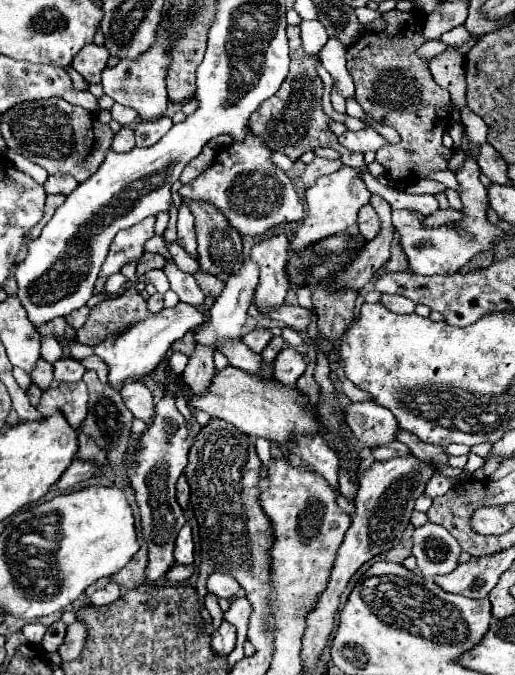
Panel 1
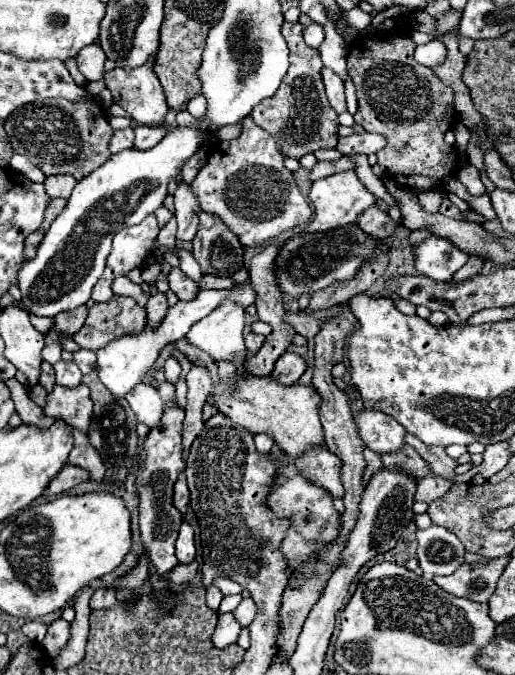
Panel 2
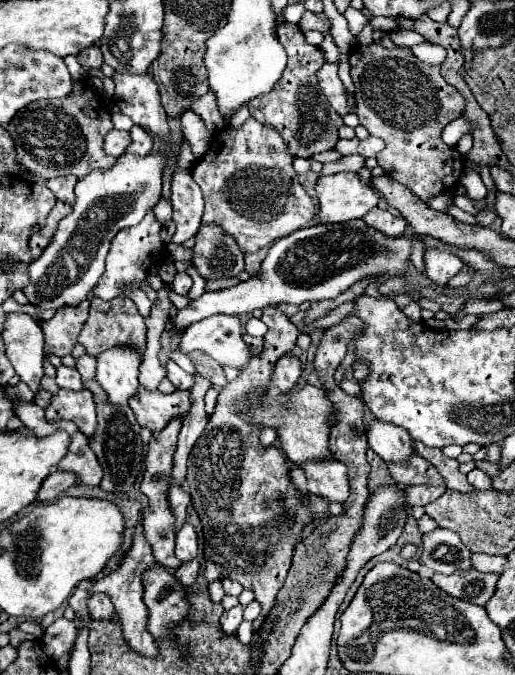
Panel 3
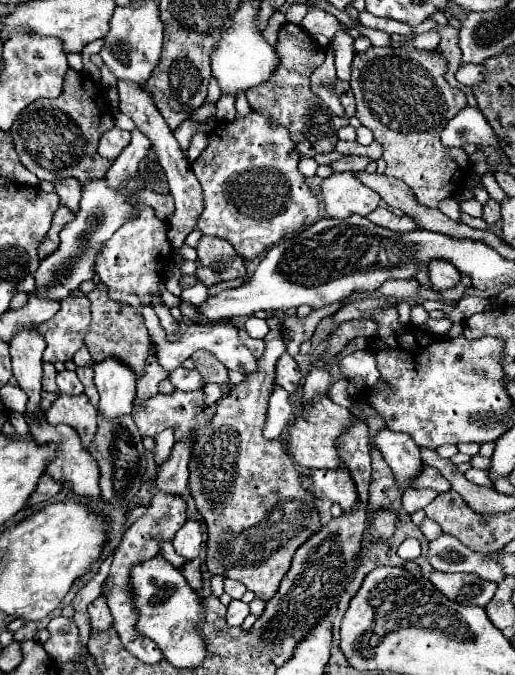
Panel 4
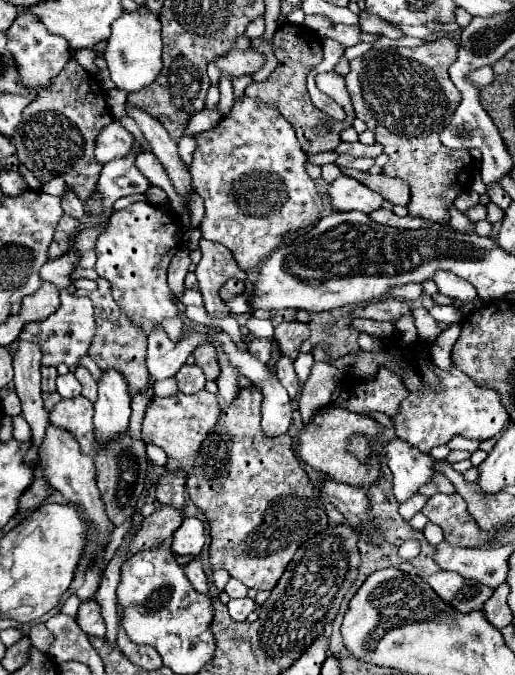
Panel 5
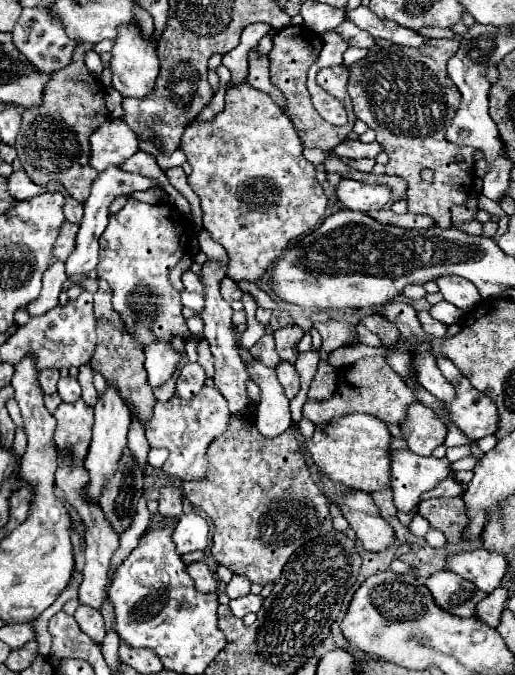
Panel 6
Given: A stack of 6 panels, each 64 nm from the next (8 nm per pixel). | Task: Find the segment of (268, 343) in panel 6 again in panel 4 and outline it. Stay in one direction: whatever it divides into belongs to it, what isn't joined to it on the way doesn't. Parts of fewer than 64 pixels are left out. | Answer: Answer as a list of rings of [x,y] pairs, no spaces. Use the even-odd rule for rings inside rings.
[[[244,328],[240,330],[240,338],[244,340],[244,344],[248,346],[248,350],[252,350],[252,354],[254,354],[256,358],[260,358],[260,354],[264,354],[264,340],[254,340],[254,338],[250,338]]]

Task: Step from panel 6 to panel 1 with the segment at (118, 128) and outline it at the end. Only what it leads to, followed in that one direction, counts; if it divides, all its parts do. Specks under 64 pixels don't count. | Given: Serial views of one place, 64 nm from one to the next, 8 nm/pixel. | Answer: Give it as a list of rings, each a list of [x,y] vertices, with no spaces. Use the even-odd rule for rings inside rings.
[[[124,126],[116,136],[114,136],[114,142],[112,142],[112,150],[114,152],[128,152],[134,148],[134,132],[132,128]]]

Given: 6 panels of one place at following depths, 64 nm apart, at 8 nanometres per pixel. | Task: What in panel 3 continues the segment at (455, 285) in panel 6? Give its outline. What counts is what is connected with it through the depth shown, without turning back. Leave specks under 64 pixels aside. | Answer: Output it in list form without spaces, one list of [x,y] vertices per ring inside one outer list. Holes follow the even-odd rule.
[[[444,248],[436,250],[426,250],[424,252],[424,264],[426,264],[426,276],[436,284],[436,286],[446,286],[464,266],[460,258],[450,254]]]

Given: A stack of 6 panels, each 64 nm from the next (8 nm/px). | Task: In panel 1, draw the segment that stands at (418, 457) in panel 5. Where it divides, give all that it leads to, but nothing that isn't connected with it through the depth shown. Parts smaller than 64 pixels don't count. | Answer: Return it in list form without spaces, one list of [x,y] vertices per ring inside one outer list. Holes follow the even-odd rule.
[[[352,402],[346,406],[346,424],[352,434],[368,448],[396,442],[398,422],[394,414],[374,402]]]

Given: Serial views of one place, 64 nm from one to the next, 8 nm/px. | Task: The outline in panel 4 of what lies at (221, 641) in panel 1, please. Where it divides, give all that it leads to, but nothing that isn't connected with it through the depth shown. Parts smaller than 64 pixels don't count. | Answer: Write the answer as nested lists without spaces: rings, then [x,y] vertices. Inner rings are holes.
[[[232,600],[228,606],[228,624],[230,626],[240,626],[244,622],[244,618],[250,614],[250,606],[242,600]]]

